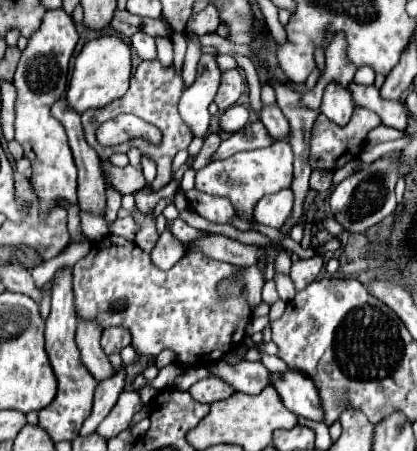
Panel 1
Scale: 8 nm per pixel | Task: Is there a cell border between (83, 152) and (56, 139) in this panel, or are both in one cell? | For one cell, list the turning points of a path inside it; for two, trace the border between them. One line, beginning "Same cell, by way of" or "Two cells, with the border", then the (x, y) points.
Two cells, with the border (64, 97), (52, 105), (51, 114), (64, 125), (65, 132), (67, 133), (69, 146), (77, 167), (78, 202)

